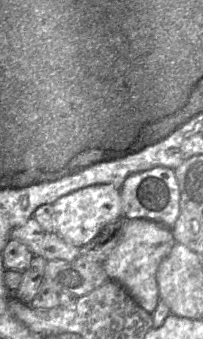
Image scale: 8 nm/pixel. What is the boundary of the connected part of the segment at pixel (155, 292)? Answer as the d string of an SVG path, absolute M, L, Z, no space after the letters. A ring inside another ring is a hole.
M147 219L125 220L117 246L102 262L109 281L122 285L143 309L152 314L160 301L156 272L175 243L168 227Z

